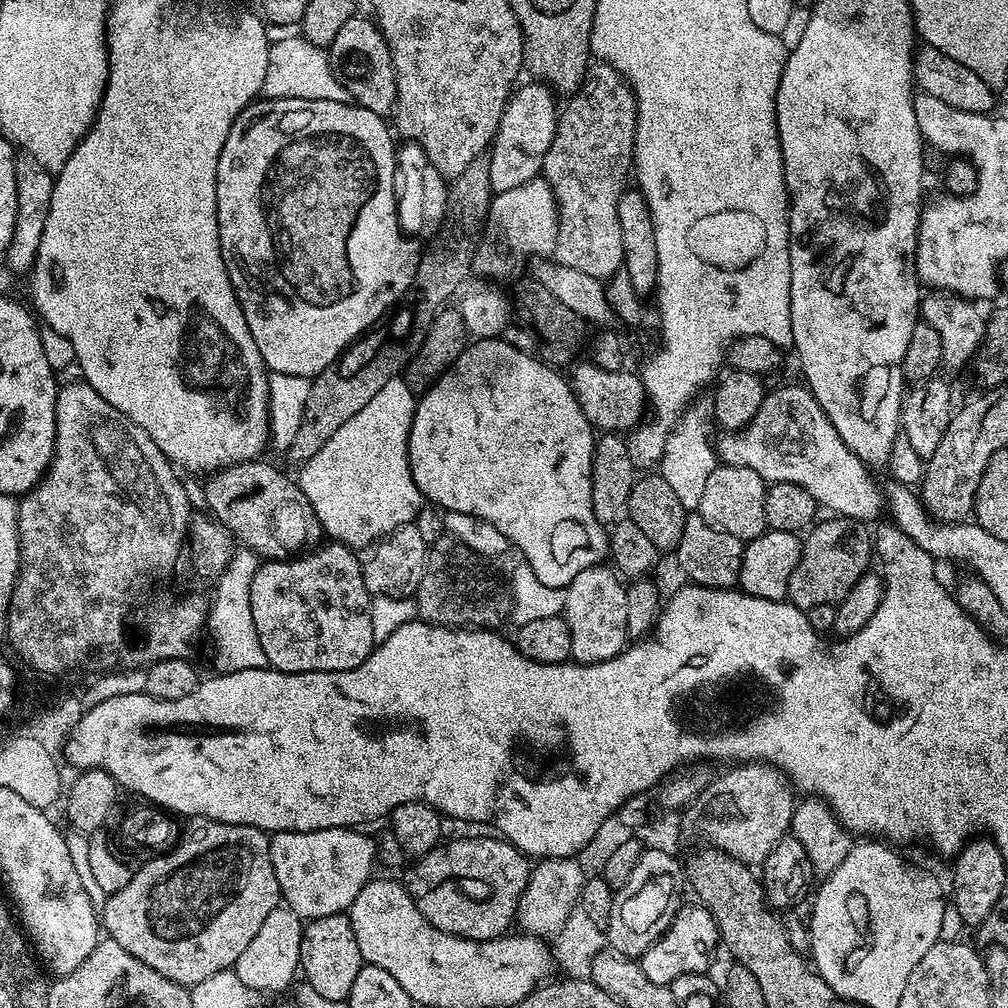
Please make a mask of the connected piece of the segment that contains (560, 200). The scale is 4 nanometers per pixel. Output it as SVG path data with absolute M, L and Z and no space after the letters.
M596 62L584 76L580 91L571 97L568 105L563 105L556 121L556 137L546 150L543 179L547 180L556 195L556 208L560 212L560 225L554 253L555 263L582 270L594 278L607 281L624 267L624 247L622 246L622 226L618 222L618 198L629 187L634 172L632 147L636 137L636 93L628 79L614 66Z

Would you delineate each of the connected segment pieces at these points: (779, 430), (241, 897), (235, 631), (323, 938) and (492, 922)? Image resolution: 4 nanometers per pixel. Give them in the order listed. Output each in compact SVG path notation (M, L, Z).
M803 383L774 389L742 429L725 431L722 436L714 445L723 463L746 466L765 482L794 482L809 492L821 509L829 508L829 513L861 522L881 519L884 496L875 478L868 476L869 465L862 463L838 436L838 430Z
M193 816L185 824L171 852L139 865L130 882L107 897L102 928L107 939L118 942L138 962L146 962L150 970L158 970L162 978L193 986L235 966L242 950L254 942L254 934L258 934L270 910L281 907L282 897L278 878L274 878L274 862L270 862L269 833L201 816Z
M238 548L233 551L226 570L216 578L217 584L210 598L206 628L216 646L217 671L236 672L244 669L262 669L269 665L262 642L258 639L253 610L250 607L250 587L259 565L260 558L256 553Z
M341 914L307 921L303 930L299 966L303 979L323 998L347 1001L350 986L354 986L354 978L358 978L358 970L362 967L358 938L354 938L352 923L347 915Z
M491 835L464 836L449 844L441 842L415 861L416 868L407 869L408 877L403 877L402 883L430 926L467 940L493 940L505 935L511 929L508 927L517 923L516 912L520 909L520 899L528 885L533 865L529 857L509 840Z

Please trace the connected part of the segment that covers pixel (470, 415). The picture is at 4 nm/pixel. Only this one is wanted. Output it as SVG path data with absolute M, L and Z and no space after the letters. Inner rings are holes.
M477 339L469 343L468 348L453 362L452 367L442 373L439 380L423 393L416 401L416 413L410 426L408 439L408 461L414 478L414 486L418 486L421 497L432 504L437 504L444 512L457 512L458 514L474 514L490 526L498 526L502 534L506 534L509 545L521 552L523 563L534 570L538 579L548 587L563 588L567 586L582 570L594 568L605 563L610 552L610 536L605 525L598 522L592 505L592 459L596 449L597 433L592 423L582 414L582 406L572 392L571 383L559 376L557 369L543 360L507 344L507 339L495 340Z

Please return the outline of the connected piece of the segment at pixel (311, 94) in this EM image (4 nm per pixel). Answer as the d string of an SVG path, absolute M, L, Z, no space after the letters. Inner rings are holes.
M291 34L269 47L263 95L269 100L306 98L307 100L329 100L343 104L349 103L350 100L342 82L338 82L338 78L332 73L327 51L306 42L299 34Z

